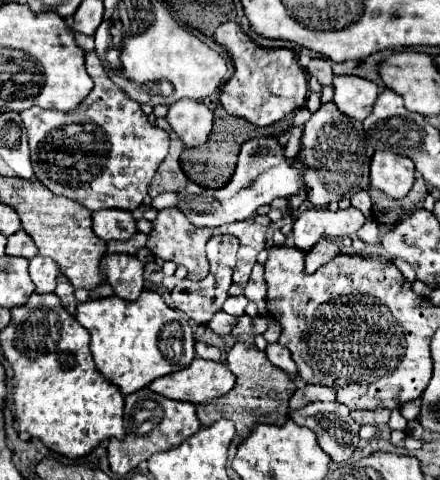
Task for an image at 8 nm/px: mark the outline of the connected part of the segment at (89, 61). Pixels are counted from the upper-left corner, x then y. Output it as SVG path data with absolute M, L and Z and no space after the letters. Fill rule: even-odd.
M88 51L88 53L86 53L86 71L88 71L88 73L104 73L104 65L102 65L102 61L98 59L96 51Z

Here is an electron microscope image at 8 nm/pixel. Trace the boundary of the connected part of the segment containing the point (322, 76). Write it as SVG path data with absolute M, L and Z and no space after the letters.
M312 59L312 61L308 63L306 71L308 71L310 75L314 75L322 87L332 85L332 77L334 77L334 75L332 75L332 67L330 67L330 61L328 61L328 59Z

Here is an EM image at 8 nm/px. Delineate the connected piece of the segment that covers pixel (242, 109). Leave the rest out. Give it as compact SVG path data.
M222 23L214 39L230 53L234 63L234 75L224 83L220 93L220 103L230 115L244 117L258 127L266 127L280 121L292 109L300 109L308 95L308 73L298 65L298 57L292 49L278 47L266 49L256 45L238 23Z

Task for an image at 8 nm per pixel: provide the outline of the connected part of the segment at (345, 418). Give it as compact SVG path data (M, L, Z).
M314 401L302 409L290 413L296 425L312 429L318 437L318 445L332 461L346 461L358 447L358 425L350 419L350 409L338 401L324 403Z

